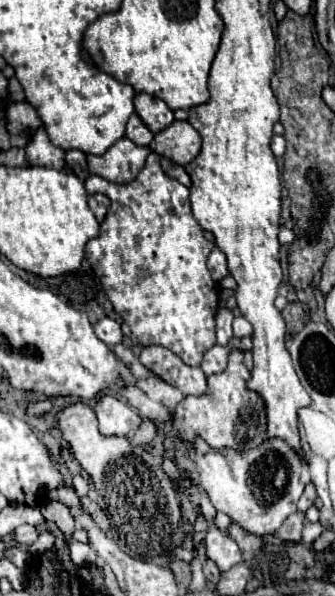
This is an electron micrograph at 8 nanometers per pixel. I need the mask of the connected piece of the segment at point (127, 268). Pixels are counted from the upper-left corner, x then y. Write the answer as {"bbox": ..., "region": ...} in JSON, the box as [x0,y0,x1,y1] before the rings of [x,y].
{"bbox":[84,151,220,365],"region":[[[154,151],[148,155],[144,169],[132,183],[118,185],[98,175],[90,175],[84,185],[86,189],[104,193],[112,203],[106,219],[100,225],[100,235],[86,243],[86,259],[100,279],[110,303],[130,325],[132,345],[162,345],[174,351],[184,363],[200,365],[204,351],[216,345],[214,317],[220,301],[220,287],[212,281],[206,267],[206,257],[216,245],[204,237],[202,227],[192,215],[188,187],[176,179],[170,179],[162,171],[160,157]]]}

